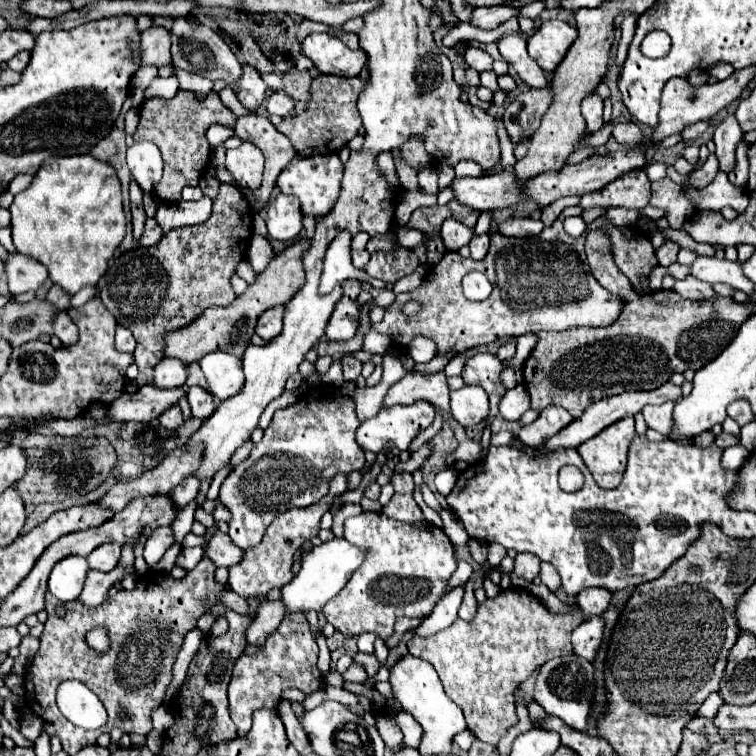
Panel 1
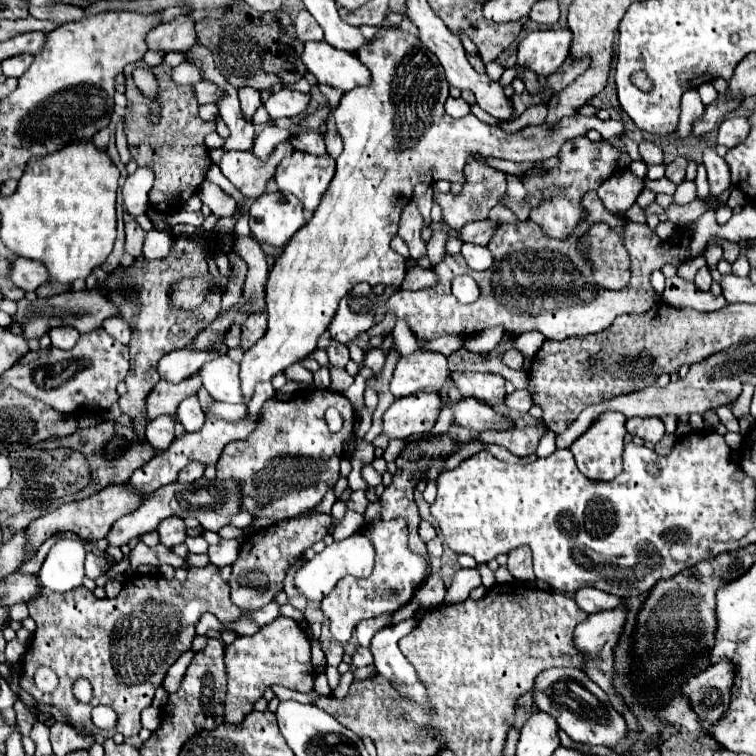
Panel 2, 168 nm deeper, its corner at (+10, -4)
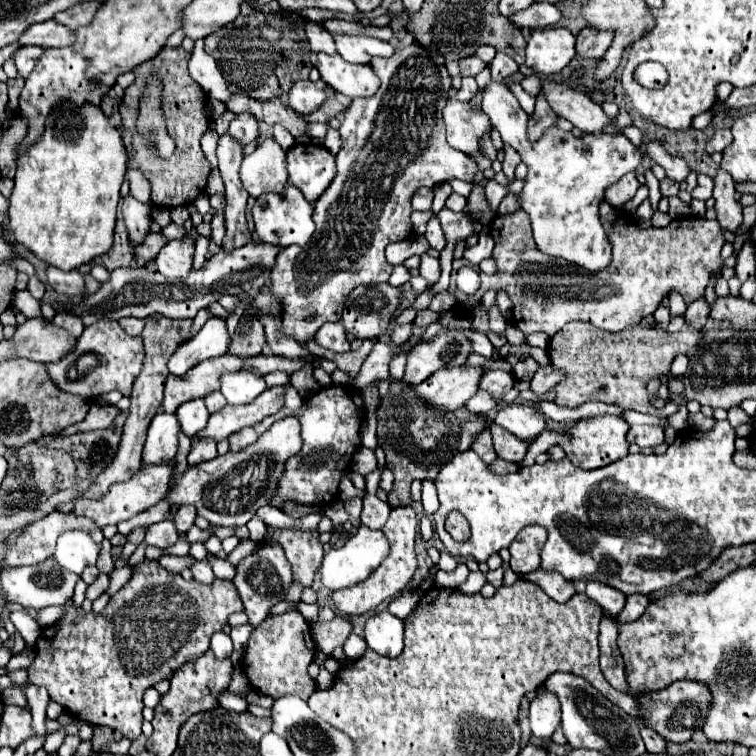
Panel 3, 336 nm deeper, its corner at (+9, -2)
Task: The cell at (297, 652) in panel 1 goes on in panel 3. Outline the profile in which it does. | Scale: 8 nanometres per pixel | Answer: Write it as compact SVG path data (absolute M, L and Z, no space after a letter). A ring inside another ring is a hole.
M290 609L282 615L266 617L266 621L262 621L262 625L252 631L244 651L242 671L248 677L252 689L264 695L278 699L282 695L294 693L306 701L316 691L316 683L308 675L308 665L312 663L314 655L316 649L310 635L310 625L296 609Z

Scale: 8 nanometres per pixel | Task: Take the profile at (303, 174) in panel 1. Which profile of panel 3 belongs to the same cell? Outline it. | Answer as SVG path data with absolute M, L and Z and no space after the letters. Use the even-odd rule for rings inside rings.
M296 143L288 149L288 177L314 203L334 179L334 155L316 143Z

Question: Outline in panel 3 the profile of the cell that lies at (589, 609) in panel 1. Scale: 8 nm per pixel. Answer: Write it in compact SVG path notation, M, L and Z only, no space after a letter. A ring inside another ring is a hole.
M588 581L586 591L584 591L594 603L598 603L604 613L608 615L618 615L626 603L626 595L618 593L616 589L610 589L608 585L602 585L598 581Z

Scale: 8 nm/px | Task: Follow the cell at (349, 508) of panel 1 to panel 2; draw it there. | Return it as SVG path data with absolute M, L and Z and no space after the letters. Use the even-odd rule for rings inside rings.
M347 511L345 519L335 525L335 529L333 529L333 539L335 539L335 541L343 541L343 539L351 537L353 533L357 533L363 525L365 525L363 515L357 515L355 511Z

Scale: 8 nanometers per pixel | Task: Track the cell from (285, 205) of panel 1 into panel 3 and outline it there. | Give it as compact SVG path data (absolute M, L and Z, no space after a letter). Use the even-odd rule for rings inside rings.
M286 183L286 187L280 193L264 193L256 199L256 205L252 209L256 235L260 241L278 245L278 247L290 247L290 245L306 245L308 239L314 233L314 221L312 221L312 205L302 197L294 185Z

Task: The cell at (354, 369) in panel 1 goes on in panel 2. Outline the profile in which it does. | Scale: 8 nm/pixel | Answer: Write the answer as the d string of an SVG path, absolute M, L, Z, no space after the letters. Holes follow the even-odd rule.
M329 341L329 345L325 347L327 355L329 355L329 363L335 365L335 367L345 367L347 361L349 361L349 349L343 345L343 343L337 343L337 341Z

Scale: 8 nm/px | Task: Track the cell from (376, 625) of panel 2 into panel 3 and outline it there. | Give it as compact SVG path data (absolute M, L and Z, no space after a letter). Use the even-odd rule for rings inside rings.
M410 589L410 591L400 593L396 599L392 599L390 605L388 605L388 611L390 611L394 617L406 619L406 617L416 609L418 601L420 601L420 591Z

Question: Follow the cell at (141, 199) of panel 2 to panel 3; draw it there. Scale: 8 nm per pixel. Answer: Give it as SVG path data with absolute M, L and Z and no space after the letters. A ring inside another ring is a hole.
M126 195L122 203L122 215L128 227L130 243L140 243L142 237L146 237L146 233L150 231L150 207L140 203L132 195Z

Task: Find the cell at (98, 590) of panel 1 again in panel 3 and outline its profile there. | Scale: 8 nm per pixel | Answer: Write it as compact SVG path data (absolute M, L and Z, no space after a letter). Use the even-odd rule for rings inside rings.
M194 561L192 567L190 567L190 571L192 571L194 579L200 581L200 583L210 583L210 581L214 581L212 567L210 567L206 561Z

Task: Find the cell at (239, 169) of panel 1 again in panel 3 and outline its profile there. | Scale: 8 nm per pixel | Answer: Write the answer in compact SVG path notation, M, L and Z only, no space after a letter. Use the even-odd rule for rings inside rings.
M264 139L250 155L244 157L240 177L252 197L282 191L288 181L286 151L274 139Z

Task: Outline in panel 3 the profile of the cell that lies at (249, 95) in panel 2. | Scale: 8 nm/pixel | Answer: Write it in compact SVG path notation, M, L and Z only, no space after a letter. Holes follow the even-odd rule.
M240 113L240 115L236 115L236 119L230 123L230 129L228 129L228 131L246 145L246 143L250 143L252 139L256 139L256 135L258 135L258 121L256 121L250 113Z

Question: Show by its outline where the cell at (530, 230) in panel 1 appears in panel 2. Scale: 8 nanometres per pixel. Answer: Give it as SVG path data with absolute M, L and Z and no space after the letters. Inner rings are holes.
M485 219L485 221L477 221L477 223L465 223L465 227L461 227L461 231L457 231L457 233L463 243L487 245L495 233L495 227L497 227L497 223Z

